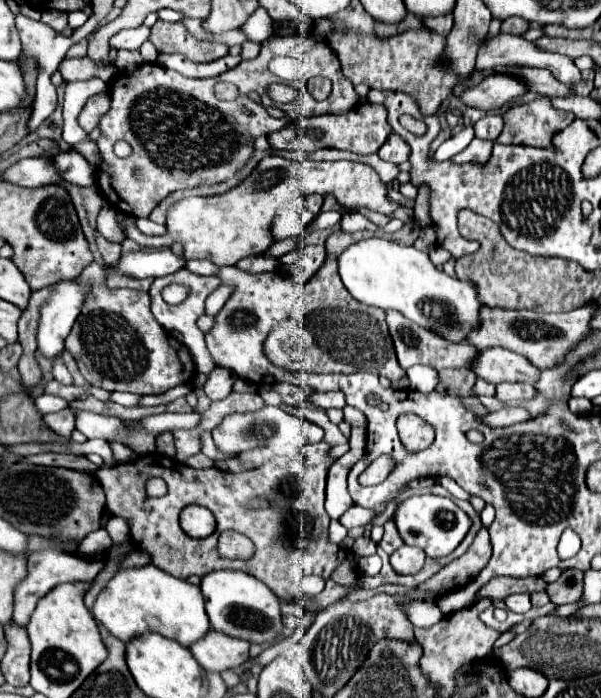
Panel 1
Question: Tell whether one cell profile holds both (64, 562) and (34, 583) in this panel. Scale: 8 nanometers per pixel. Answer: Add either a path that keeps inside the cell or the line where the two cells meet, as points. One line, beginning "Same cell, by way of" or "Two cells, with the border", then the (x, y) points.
Same cell, by way of (45, 566)

